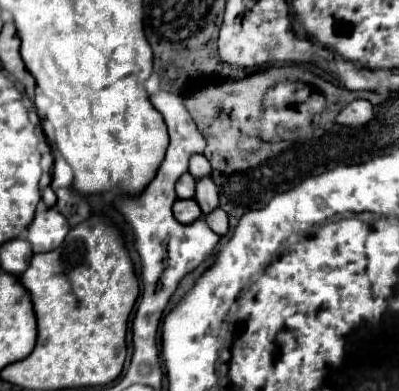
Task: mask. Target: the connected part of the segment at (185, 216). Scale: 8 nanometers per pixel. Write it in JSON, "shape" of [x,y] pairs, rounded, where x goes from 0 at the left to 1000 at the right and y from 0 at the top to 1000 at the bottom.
{"shape":[[[441,509],[441,519],[436,519],[431,535],[436,535],[436,555],[451,570],[461,570],[461,575],[471,575],[471,570],[481,570],[481,565],[491,565],[491,560],[506,555],[501,524],[486,509]]]}

